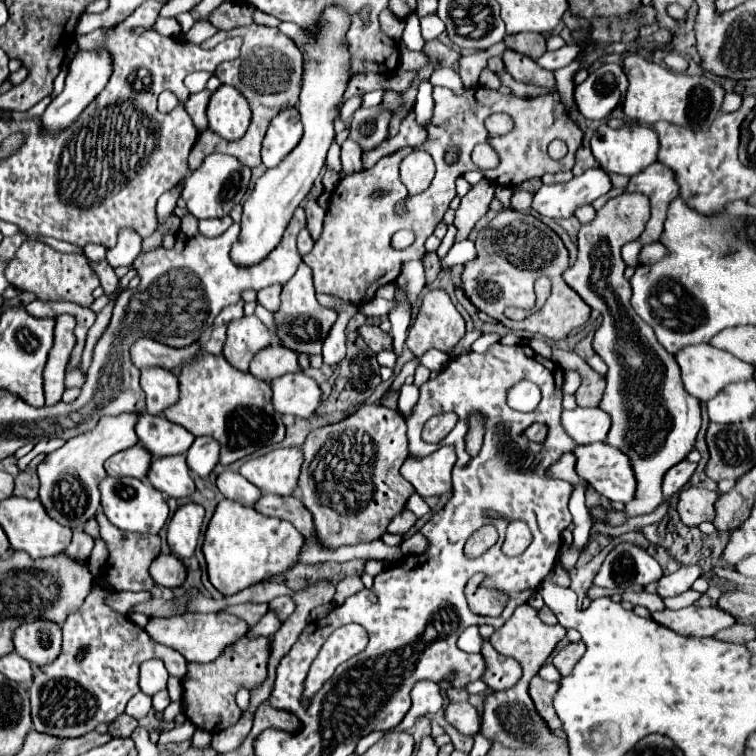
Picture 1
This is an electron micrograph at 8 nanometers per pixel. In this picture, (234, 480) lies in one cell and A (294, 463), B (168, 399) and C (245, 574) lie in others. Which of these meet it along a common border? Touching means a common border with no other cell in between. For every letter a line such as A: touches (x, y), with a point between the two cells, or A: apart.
A: touches (250, 482)
B: apart
C: touches (238, 502)

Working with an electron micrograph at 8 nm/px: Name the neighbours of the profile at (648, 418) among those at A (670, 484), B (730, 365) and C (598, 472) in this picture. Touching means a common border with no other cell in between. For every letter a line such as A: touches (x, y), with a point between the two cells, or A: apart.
A: touches (663, 477)
B: touches (682, 381)
C: touches (630, 465)

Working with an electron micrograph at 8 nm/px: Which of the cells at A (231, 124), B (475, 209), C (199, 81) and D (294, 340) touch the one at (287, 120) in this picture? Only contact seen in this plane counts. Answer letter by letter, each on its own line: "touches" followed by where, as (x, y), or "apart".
A: apart
B: apart
C: apart
D: apart

